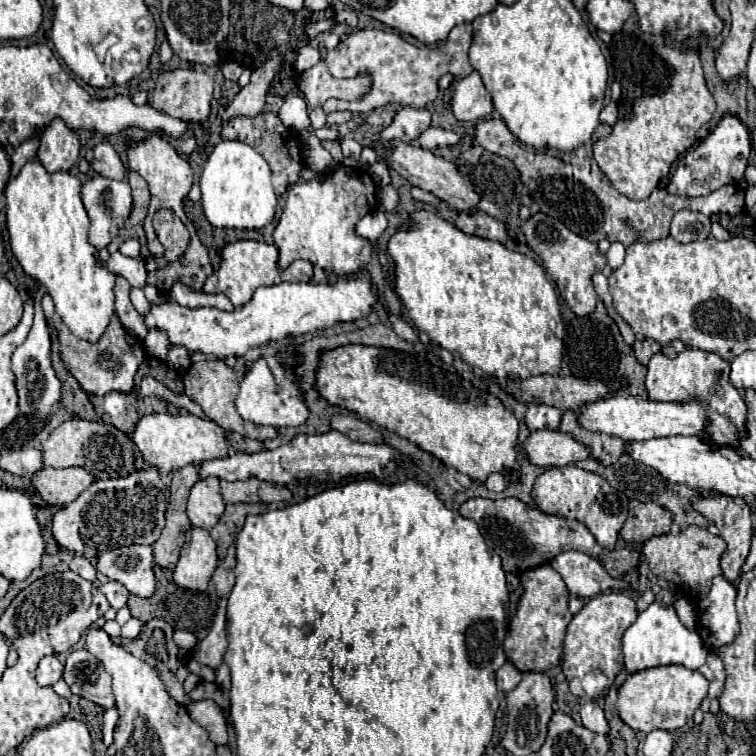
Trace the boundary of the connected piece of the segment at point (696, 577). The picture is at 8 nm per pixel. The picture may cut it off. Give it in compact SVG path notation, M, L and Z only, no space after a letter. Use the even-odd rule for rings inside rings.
M691 525L679 535L665 533L665 535L645 541L641 551L649 563L649 569L657 577L663 577L669 583L675 583L677 587L681 587L679 593L683 593L683 597L687 597L691 603L697 603L709 593L711 579L721 573L719 559L725 551L725 541L717 535L711 535L707 529Z

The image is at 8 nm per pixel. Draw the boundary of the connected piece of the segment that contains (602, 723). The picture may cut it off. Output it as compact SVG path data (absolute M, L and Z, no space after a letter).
M585 701L579 713L581 713L583 725L585 725L589 731L601 733L601 735L607 735L607 733L609 733L609 723L607 723L607 719L605 719L603 707L601 707L597 701Z

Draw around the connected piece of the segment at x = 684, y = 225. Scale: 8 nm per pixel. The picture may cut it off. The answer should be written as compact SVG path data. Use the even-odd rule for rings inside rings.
M681 209L675 213L671 221L671 237L677 243L691 243L691 241L701 241L711 235L709 231L711 219L689 209Z

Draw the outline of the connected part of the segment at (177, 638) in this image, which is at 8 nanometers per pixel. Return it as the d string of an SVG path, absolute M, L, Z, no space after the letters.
M175 631L175 633L173 633L173 641L177 643L177 647L181 647L181 649L187 651L187 653L189 653L189 651L195 647L195 643L197 643L195 635L189 633L189 631Z

